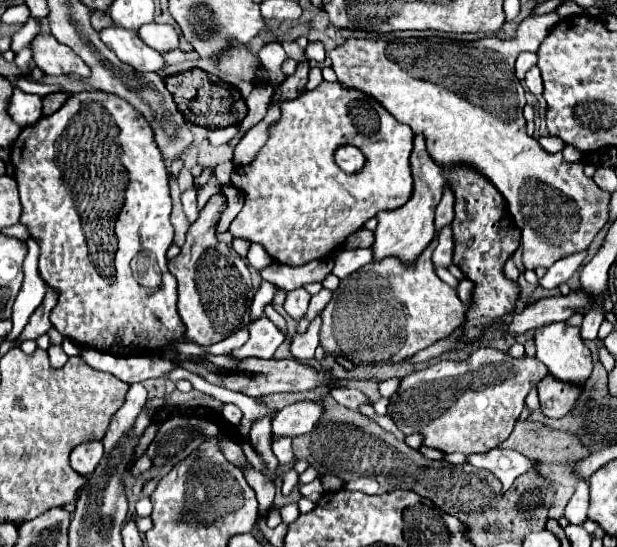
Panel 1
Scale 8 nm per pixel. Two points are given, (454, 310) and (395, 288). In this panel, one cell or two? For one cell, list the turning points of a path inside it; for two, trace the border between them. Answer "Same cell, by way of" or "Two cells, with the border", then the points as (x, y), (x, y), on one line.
Same cell, by way of (422, 305)

